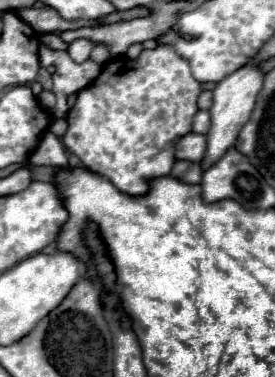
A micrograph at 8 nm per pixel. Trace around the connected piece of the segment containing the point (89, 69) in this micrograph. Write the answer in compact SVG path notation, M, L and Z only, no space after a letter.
M44 43L40 45L40 65L56 69L54 71L54 87L52 87L52 91L56 93L54 117L66 117L68 115L66 97L88 87L102 71L102 65L98 65L90 59L84 63L74 63L70 59L68 51L54 51Z

